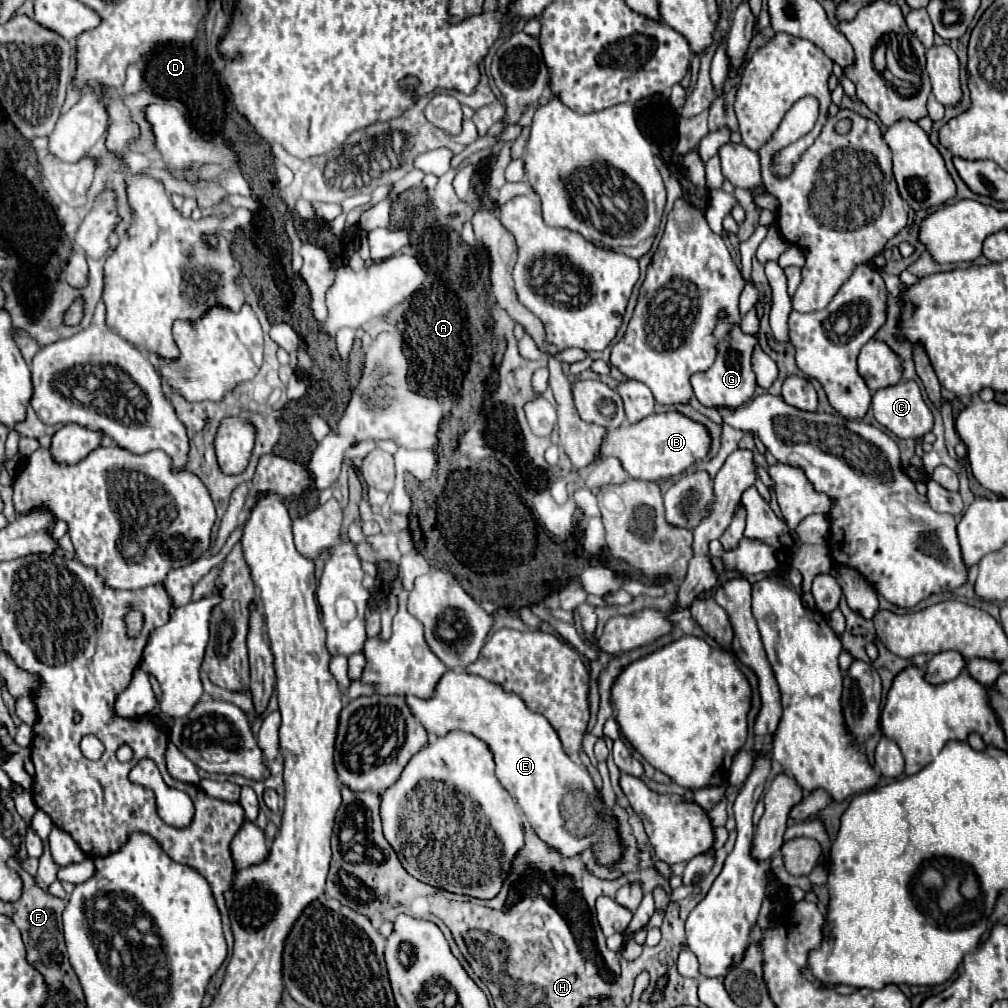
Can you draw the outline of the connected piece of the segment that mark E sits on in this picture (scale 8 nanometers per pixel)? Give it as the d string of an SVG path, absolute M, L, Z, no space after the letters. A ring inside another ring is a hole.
M450 670L448 674L444 674L444 678L440 678L440 686L436 686L434 698L420 700L406 696L406 702L414 718L430 734L446 736L452 730L462 730L486 742L496 758L496 776L524 812L526 826L534 830L536 836L560 856L570 858L590 848L596 862L606 868L622 860L624 844L618 834L618 820L608 812L606 804L598 796L590 774L566 756L562 742L550 722L542 714L528 710L520 696L506 692L500 684L494 684L480 676ZM592 795L596 795L595 800ZM570 812L574 812L572 818ZM582 812L588 824L588 838L584 838L584 824L580 824ZM572 834L578 838L572 838Z

